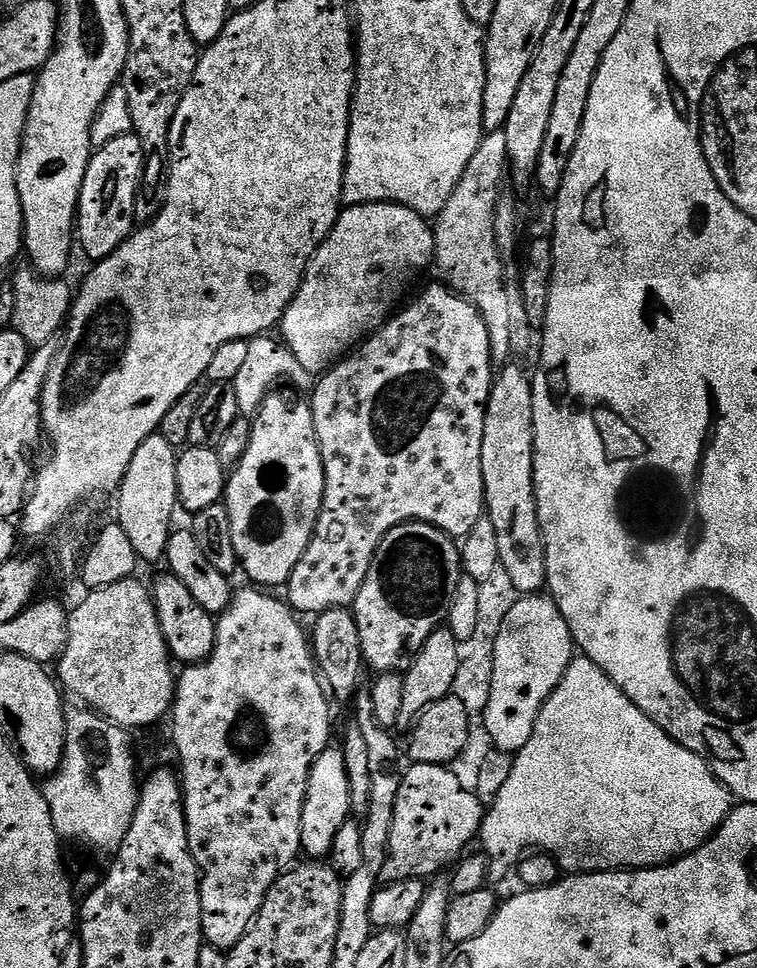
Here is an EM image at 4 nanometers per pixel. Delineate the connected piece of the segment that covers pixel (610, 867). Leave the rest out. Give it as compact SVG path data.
M580 654L573 659L562 682L553 690L548 701L542 706L534 726L534 734L530 734L530 742L526 742L523 750L515 753L510 778L499 791L497 800L487 809L484 822L480 825L478 840L479 843L484 843L482 852L488 862L489 877L493 881L504 880L510 876L510 873L529 850L551 856L568 874L663 868L664 865L670 864L674 860L681 860L682 857L701 848L723 826L724 819L728 817L733 807L733 797L725 788L724 783L712 773L708 763L698 754L686 750L678 741L671 740L649 716L642 714L642 710L638 710L638 706L634 706L634 702L630 702L630 698L626 698L626 694L622 694L622 690L618 686L614 686L614 682L602 669L594 666L594 662L590 662L587 656Z

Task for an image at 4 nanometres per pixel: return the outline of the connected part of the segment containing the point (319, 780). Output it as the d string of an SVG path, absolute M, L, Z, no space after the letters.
M330 746L314 762L306 786L306 798L302 806L302 838L300 847L305 857L320 862L331 857L338 830L353 815L350 798L350 778L346 778L346 758L339 747Z

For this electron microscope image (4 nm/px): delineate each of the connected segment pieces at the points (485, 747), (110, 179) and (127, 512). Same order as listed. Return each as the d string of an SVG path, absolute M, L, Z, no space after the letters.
M496 568L490 578L479 583L478 614L477 620L468 641L460 643L458 650L458 673L452 683L454 695L466 708L468 720L472 724L470 734L467 735L467 744L459 758L450 766L450 771L455 774L462 788L467 792L475 792L480 771L488 754L492 752L492 739L490 732L483 725L483 714L489 702L490 686L493 680L493 650L494 641L501 624L513 609L514 589L516 588L506 574L504 568Z
M134 134L114 138L114 142L106 142L106 146L92 153L78 205L78 244L85 248L93 262L114 254L137 227L135 196L143 178L144 159L142 142Z
M148 450L134 454L130 466L124 475L118 489L120 505L117 506L118 523L133 544L137 557L144 560L163 561L168 555L168 540L172 537L174 525L172 515L178 512L178 501L176 499L176 477L177 453L172 450L163 450L157 456L151 456Z

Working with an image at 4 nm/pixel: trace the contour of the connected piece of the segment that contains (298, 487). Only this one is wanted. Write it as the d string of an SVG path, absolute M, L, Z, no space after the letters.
M280 386L264 397L252 420L252 433L246 446L246 454L242 454L236 467L231 469L224 489L222 503L228 508L230 534L233 535L239 567L253 580L249 580L253 585L264 590L276 590L272 588L279 584L280 587L287 585L290 574L294 574L294 566L298 566L302 554L306 554L306 546L310 546L322 510L322 454L318 450L314 434L312 405L305 397L303 400L300 396L303 395L299 391Z

